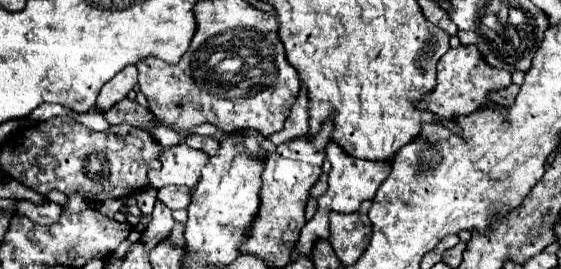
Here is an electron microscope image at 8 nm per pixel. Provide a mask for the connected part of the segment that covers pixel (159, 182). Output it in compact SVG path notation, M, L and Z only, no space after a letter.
M186 144L174 148L164 148L160 172L150 172L148 180L152 188L162 188L168 184L188 186L194 190L200 180L200 170L208 162L208 156L202 150L194 150Z

